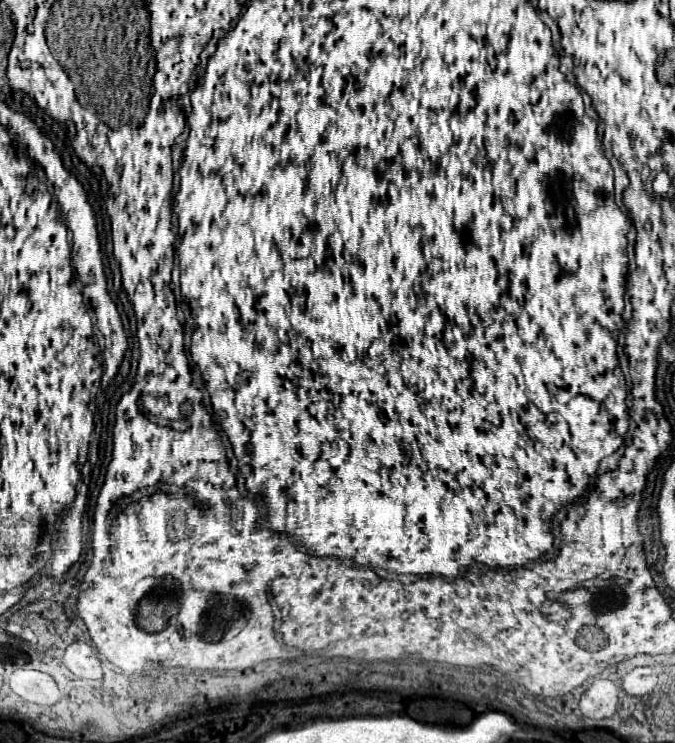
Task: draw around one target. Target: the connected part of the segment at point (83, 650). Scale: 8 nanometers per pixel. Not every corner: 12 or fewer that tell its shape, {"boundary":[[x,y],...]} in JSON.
{"boundary":[[69,645],[63,661],[81,679],[101,679],[91,645]]}

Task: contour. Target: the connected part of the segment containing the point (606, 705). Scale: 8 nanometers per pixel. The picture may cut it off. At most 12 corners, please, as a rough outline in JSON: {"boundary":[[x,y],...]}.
{"boundary":[[597,679],[581,695],[589,719],[615,715],[617,685]]}

